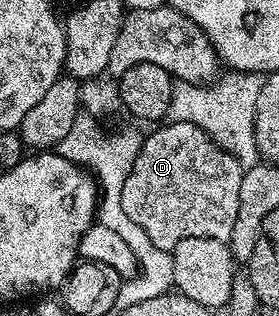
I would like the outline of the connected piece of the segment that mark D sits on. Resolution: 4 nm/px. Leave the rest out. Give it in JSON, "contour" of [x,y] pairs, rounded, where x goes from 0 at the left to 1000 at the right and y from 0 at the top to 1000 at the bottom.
{"contour":[[[609,386],[541,411],[552,415],[509,440],[498,491],[434,611],[459,696],[502,709],[502,722],[530,734],[530,759],[577,791],[620,797],[631,772],[674,759],[674,747],[731,747],[821,769],[832,722],[846,712],[846,658],[860,658],[860,570],[875,547],[853,509],[803,465],[778,462],[731,415],[670,386]]]}

